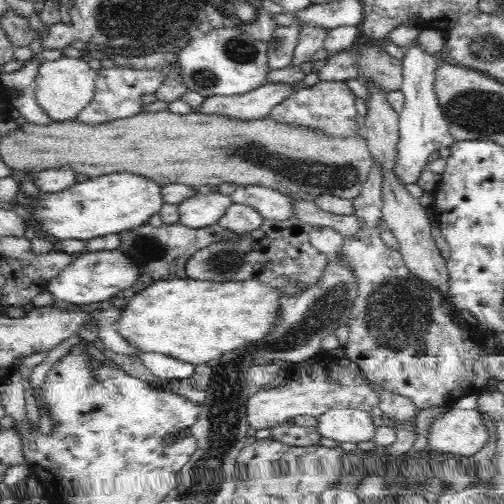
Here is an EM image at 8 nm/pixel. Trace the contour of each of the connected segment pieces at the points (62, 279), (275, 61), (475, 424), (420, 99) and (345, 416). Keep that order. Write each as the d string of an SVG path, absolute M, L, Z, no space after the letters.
M116 249L113 251L90 252L84 250L64 270L47 284L47 290L54 295L54 300L74 305L89 305L108 300L122 290L130 288L136 282L140 269L130 256Z
M296 24L276 27L273 31L267 42L268 72L290 66L299 36Z
M451 407L433 421L428 433L428 448L446 454L474 456L486 446L489 437L480 415L478 409Z
M414 41L401 61L403 82L400 89L404 93L405 103L399 113L399 140L396 146L398 158L394 166L394 177L408 185L416 184L422 172L428 168L428 157L432 152L441 150L446 153L456 140L450 135L447 119L444 118L434 91L438 56L424 52Z
M332 408L318 418L318 434L336 442L366 442L373 440L377 428L369 412L351 408Z

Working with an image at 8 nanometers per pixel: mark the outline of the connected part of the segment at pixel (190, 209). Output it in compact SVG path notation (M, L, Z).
M201 190L178 205L179 223L192 229L213 226L232 204L231 196L224 196L218 191Z

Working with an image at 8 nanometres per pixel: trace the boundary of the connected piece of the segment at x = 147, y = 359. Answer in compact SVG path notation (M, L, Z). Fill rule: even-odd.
M154 352L138 353L138 357L160 380L189 380L194 374L195 366L174 357Z

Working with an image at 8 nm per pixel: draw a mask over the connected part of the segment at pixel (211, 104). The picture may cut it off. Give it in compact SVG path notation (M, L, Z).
M268 83L251 90L244 92L244 94L234 96L208 96L202 102L202 106L198 110L193 110L198 113L208 115L224 115L232 119L254 120L268 117L270 111L288 96L292 96L296 92L294 85L288 83Z

